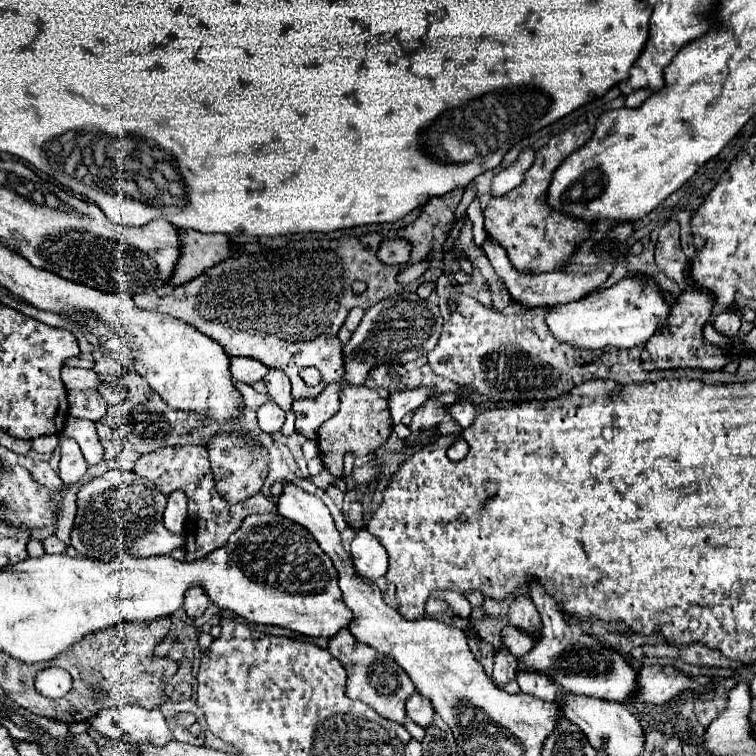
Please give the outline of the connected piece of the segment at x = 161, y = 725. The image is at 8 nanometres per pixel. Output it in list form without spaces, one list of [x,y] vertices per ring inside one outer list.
[[[138,705],[114,707],[100,711],[88,723],[98,733],[130,745],[164,745],[172,741],[172,731],[160,709],[142,709]]]

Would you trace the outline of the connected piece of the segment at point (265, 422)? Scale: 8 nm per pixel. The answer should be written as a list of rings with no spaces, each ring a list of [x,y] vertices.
[[[266,401],[264,405],[260,405],[256,415],[258,415],[258,427],[264,433],[270,433],[270,435],[280,431],[280,427],[282,427],[282,423],[286,419],[284,411],[274,401]]]

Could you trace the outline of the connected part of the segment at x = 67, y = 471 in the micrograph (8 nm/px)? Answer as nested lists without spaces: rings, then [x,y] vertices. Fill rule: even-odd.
[[[60,433],[59,446],[61,446],[60,479],[64,487],[68,487],[70,483],[76,483],[82,479],[88,465],[74,439]]]

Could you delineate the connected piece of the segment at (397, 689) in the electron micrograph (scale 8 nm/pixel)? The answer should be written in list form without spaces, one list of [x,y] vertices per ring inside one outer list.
[[[344,629],[338,631],[330,641],[328,641],[328,651],[342,663],[342,667],[346,667],[346,697],[350,699],[358,699],[366,705],[370,705],[378,715],[396,721],[396,723],[404,723],[406,719],[406,699],[410,695],[414,695],[414,685],[410,683],[410,677],[406,675],[406,671],[402,671],[402,667],[398,667],[398,663],[394,663],[394,659],[390,659],[390,655],[382,655],[378,651],[374,651],[374,647],[360,643],[358,639],[354,639],[354,635]]]

